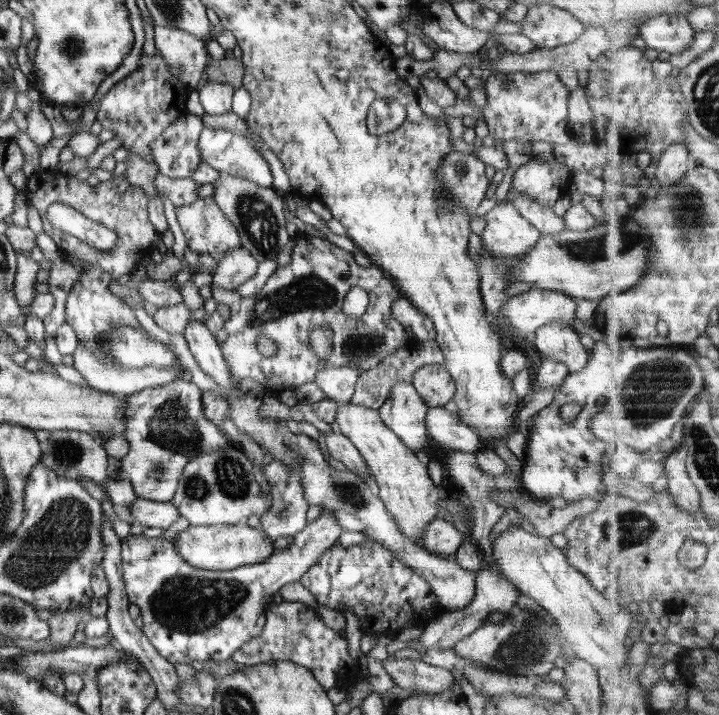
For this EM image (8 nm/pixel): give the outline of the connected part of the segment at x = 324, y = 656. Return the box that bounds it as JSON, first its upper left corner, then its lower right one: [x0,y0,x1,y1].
[231,601,360,690]

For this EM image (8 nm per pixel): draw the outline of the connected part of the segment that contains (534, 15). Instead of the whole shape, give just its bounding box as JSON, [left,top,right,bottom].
[520,3,586,48]

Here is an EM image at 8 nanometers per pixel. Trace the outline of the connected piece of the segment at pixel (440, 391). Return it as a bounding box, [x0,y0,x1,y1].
[411,364,456,408]

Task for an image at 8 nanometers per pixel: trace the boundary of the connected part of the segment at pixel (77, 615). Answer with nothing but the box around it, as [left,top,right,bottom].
[47,606,89,650]

